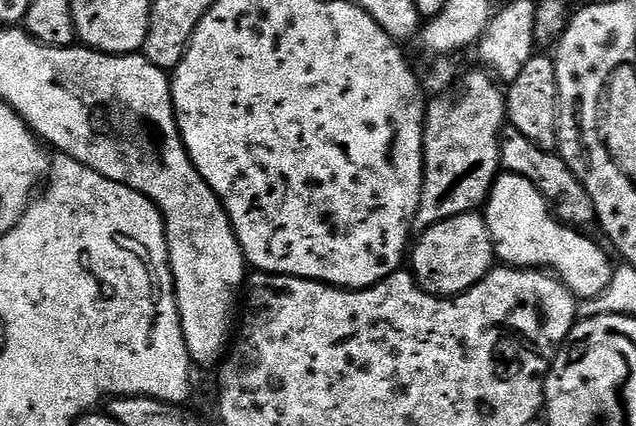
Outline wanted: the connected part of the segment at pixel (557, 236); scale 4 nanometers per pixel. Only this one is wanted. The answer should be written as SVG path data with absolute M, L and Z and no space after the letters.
M500 173L487 195L485 217L500 263L511 268L542 268L568 286L579 300L598 298L606 292L613 271L606 252L593 239L586 238L586 233L564 226L534 182L516 174Z

